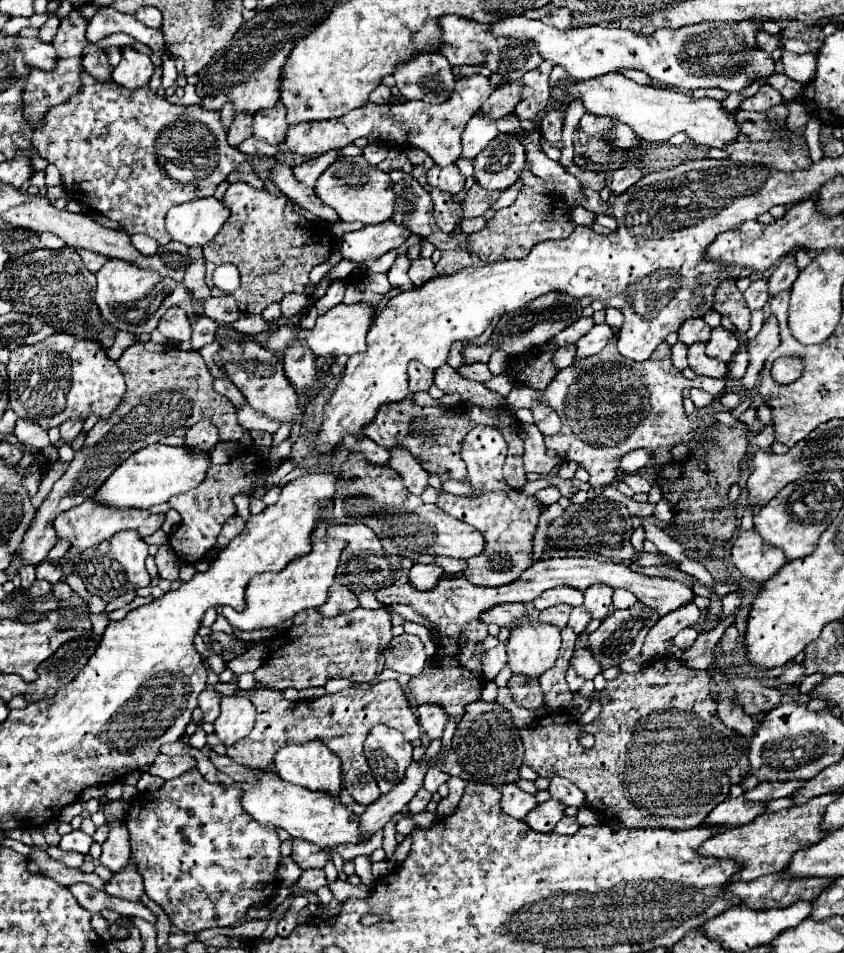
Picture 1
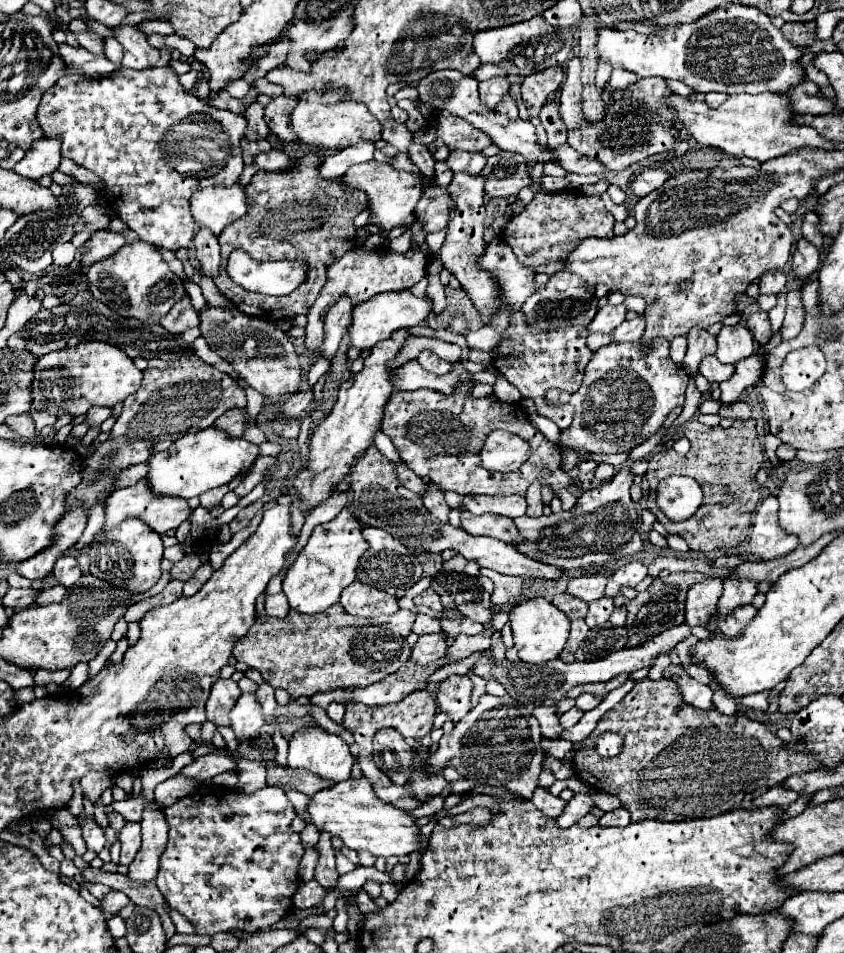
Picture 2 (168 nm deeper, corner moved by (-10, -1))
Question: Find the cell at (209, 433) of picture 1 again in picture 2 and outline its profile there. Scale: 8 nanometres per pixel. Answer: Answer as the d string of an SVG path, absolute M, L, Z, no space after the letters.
M228 410L228 414L220 416L216 420L216 428L228 430L232 436L242 436L248 424L248 412L246 410Z

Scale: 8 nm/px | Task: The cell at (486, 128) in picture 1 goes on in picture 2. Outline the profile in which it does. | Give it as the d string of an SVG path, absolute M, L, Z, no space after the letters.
M506 94L506 96L500 100L500 104L496 106L496 112L498 112L498 114L504 114L504 116L508 116L508 118L516 118L516 116L518 116L516 98L510 96L510 94Z

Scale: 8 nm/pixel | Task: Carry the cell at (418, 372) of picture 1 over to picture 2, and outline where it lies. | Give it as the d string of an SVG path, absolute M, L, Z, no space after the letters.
M428 350L420 352L416 360L420 362L420 366L422 366L424 370L428 370L428 372L432 372L432 374L448 374L448 372L452 370L452 364L450 364L450 362L440 360L436 354L432 354L432 352L428 352Z

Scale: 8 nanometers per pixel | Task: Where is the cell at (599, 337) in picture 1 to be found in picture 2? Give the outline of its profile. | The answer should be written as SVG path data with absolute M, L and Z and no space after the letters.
M640 314L634 320L624 320L616 330L614 330L614 342L636 342L642 338L646 328L646 316Z

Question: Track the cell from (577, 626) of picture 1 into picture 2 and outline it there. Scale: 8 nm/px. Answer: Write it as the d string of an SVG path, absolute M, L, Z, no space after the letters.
M604 596L604 598L596 600L596 602L592 602L590 610L588 610L588 616L586 616L586 624L590 628L592 626L600 626L600 622L606 622L610 618L612 610L614 610L614 602L612 602L610 596L608 598Z

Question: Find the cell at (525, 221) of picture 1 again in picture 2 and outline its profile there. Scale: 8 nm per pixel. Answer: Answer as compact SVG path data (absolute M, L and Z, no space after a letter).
M540 192L534 196L526 208L514 216L506 230L502 232L502 240L514 250L520 264L532 268L536 274L546 272L548 276L564 270L564 262L568 254L586 238L612 238L614 216L604 208L600 196L584 196L580 192L560 192L546 194Z

